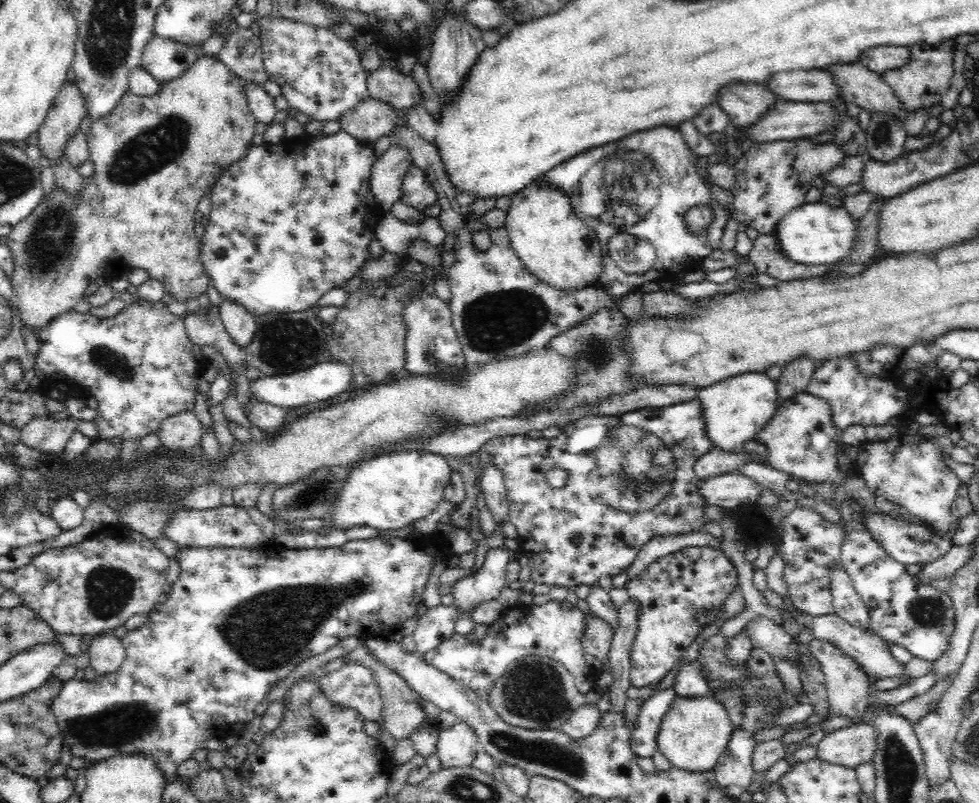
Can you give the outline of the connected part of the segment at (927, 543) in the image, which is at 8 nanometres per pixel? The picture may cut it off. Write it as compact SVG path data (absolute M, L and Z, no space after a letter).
M852 496L844 499L850 500L850 505L854 508L853 514L859 514L863 517L863 524L866 530L864 532L870 533L875 542L880 543L881 548L887 552L889 556L896 562L903 564L907 567L912 564L930 564L936 562L946 556L950 552L950 548L953 546L951 540L948 537L939 538L927 530L924 526L914 524L910 520L896 516L894 514L884 514L882 512L871 512L862 507L861 504L857 503Z

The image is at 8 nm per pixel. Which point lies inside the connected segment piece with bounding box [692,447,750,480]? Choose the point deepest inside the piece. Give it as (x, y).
(717, 461)

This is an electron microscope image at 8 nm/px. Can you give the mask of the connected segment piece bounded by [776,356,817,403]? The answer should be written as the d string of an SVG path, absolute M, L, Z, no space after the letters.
M800 356L800 360L792 360L783 367L780 377L776 380L777 395L779 402L784 402L786 398L796 396L796 394L804 393L806 385L810 382L814 370L816 370L815 362L807 356Z

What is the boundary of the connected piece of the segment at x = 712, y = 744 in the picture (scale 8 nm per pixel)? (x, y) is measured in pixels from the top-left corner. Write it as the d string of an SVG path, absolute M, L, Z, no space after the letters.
M712 694L707 697L688 698L677 696L673 698L672 704L665 712L658 728L656 738L654 738L656 750L660 751L672 766L680 767L680 769L685 771L712 771L720 755L726 749L732 734L732 725L727 710L724 709L724 705L720 705L720 702L712 697Z

